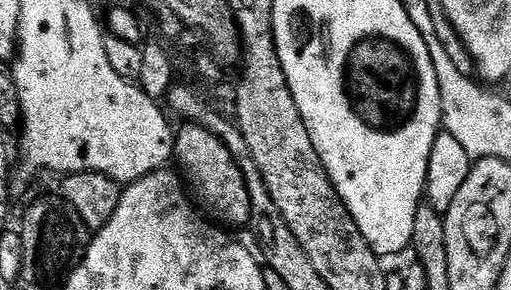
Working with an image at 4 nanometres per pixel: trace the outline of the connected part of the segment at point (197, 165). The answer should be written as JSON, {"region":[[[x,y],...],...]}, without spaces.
{"region":[[[194,123],[184,124],[182,128],[183,130],[178,130],[175,133],[173,157],[176,162],[179,160],[180,167],[178,166],[178,168],[181,170],[186,184],[190,188],[191,185],[195,188],[193,197],[201,206],[202,212],[212,222],[223,227],[231,227],[227,225],[250,226],[251,200],[249,199],[249,191],[245,187],[245,181],[233,155],[229,155],[229,151],[223,146],[222,139],[213,135],[208,129]]]}

